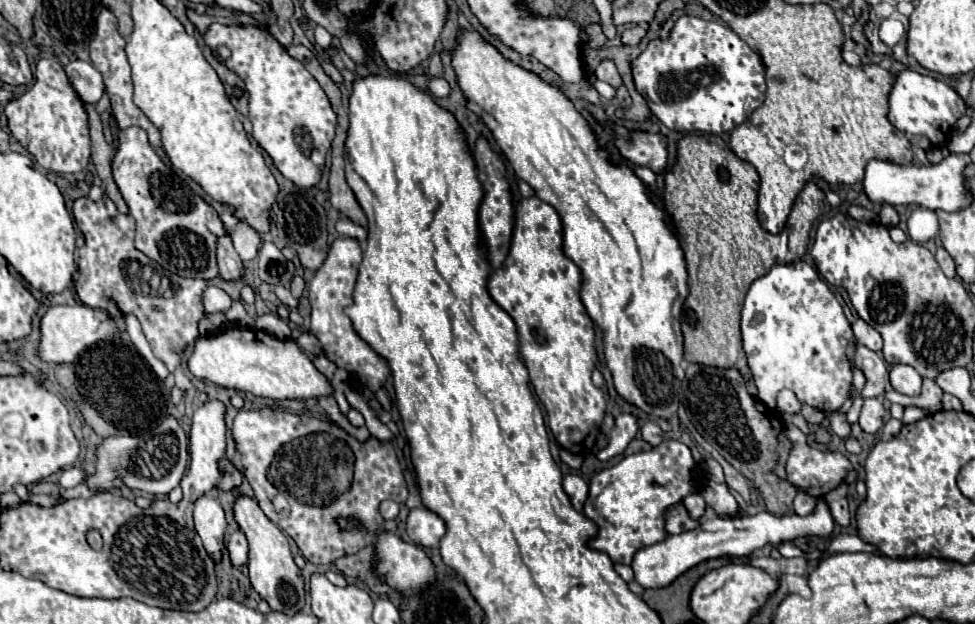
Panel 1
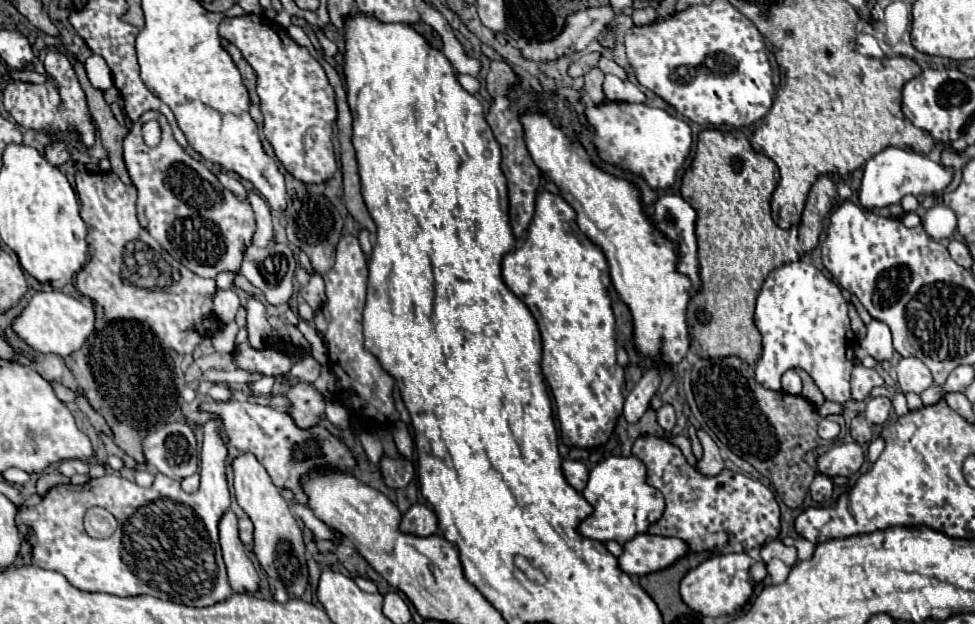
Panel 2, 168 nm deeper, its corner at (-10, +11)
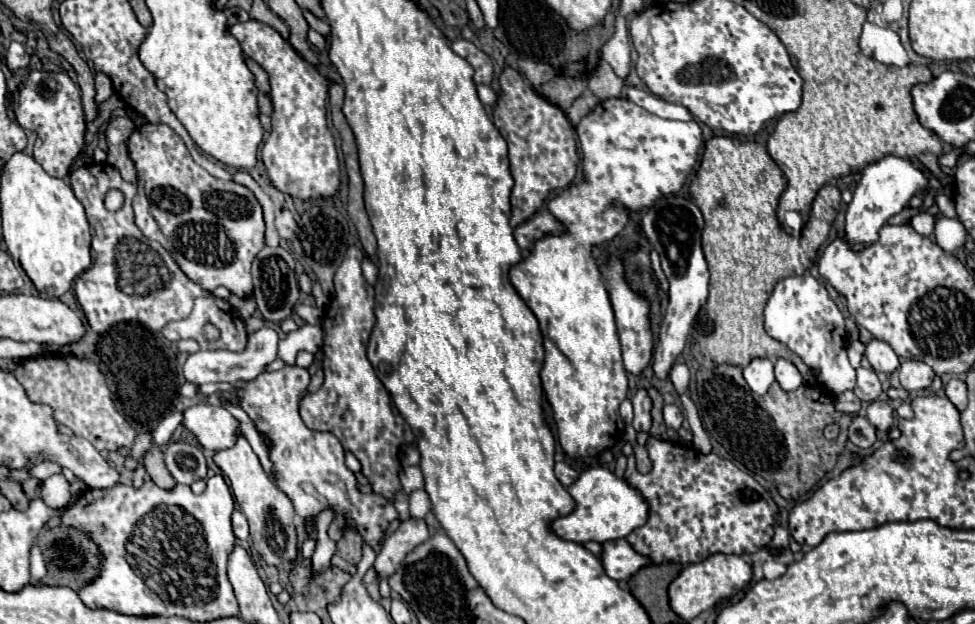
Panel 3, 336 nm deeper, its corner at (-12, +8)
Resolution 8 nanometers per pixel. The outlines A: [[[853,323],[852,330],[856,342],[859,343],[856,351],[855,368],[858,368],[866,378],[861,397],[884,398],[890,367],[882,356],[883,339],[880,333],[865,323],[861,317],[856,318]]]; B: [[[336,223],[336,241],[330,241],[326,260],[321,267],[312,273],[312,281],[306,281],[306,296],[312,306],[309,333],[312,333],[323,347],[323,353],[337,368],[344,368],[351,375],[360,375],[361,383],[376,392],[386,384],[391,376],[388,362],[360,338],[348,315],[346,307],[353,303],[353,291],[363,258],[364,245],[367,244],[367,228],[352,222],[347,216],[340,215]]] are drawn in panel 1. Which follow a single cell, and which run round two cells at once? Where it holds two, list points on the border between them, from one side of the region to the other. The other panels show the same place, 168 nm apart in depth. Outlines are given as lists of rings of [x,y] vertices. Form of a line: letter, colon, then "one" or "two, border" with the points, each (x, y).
A: two, border (859, 345), (863, 344), (881, 354)
B: two, border (336, 235), (355, 237), (363, 245)

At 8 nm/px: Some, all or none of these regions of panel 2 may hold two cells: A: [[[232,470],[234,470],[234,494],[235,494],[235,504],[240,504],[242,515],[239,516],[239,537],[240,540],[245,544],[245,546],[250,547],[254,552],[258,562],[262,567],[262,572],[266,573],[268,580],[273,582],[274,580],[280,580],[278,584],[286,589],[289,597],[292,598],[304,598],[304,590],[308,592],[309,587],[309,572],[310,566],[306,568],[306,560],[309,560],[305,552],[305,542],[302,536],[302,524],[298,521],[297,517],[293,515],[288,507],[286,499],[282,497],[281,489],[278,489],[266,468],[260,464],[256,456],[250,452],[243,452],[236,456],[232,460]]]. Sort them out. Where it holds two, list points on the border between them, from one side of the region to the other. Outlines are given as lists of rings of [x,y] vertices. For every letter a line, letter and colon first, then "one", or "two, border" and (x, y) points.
A: two, border (242, 514), (244, 513), (249, 517), (253, 527), (251, 546)

